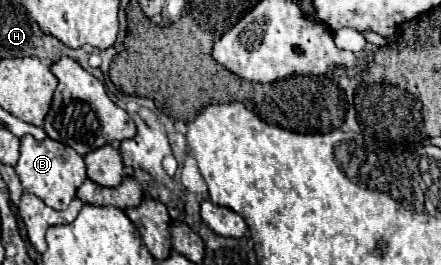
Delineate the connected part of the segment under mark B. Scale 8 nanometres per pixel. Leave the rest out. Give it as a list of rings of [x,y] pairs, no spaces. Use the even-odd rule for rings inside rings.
[[[24,135],[20,139],[20,159],[16,163],[16,173],[28,193],[40,197],[52,209],[66,209],[72,197],[76,197],[76,189],[86,179],[86,165],[84,159],[70,147],[60,141],[46,137],[38,143],[32,135]]]

